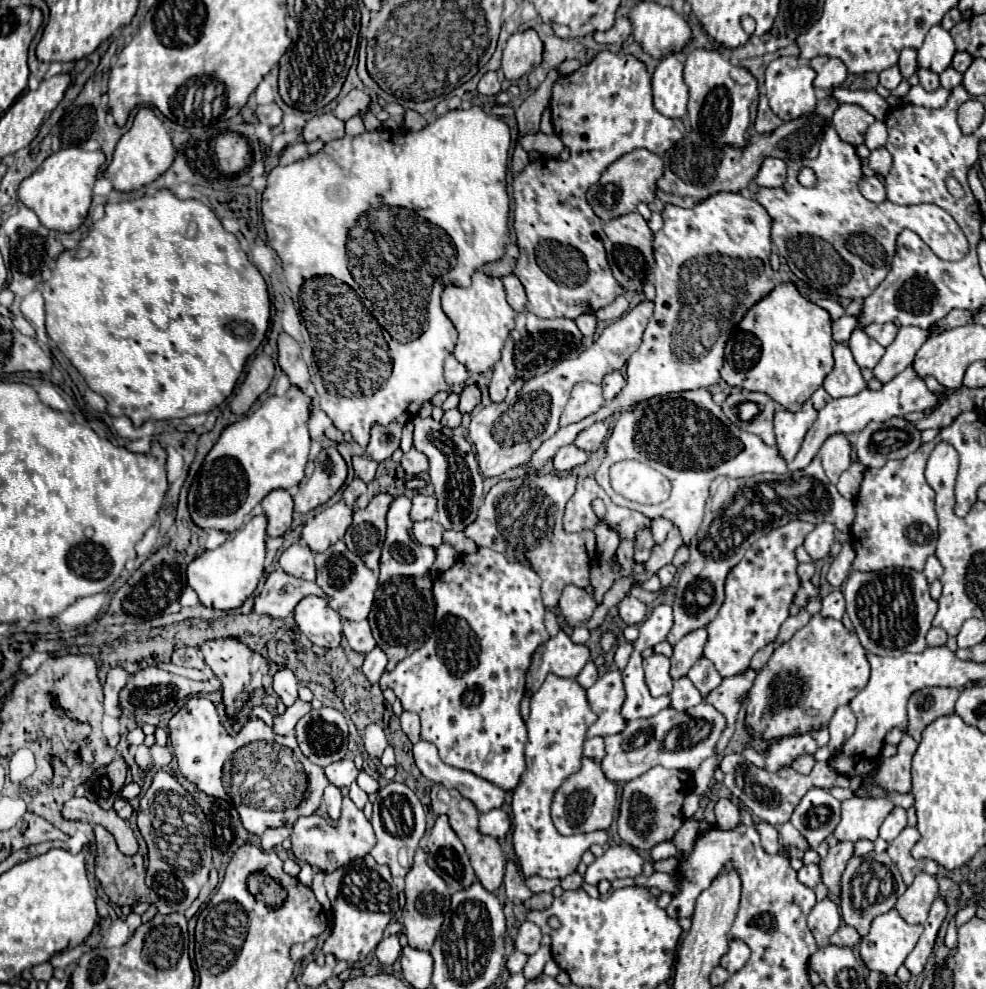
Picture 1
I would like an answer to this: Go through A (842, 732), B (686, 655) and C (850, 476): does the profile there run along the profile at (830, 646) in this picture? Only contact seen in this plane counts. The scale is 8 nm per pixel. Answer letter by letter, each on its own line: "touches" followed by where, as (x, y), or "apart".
A: touches (835, 711)
B: apart
C: apart

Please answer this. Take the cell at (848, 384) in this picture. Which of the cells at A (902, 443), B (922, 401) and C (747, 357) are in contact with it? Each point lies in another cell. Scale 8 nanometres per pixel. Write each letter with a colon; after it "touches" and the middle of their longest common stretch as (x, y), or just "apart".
A: apart
B: touches (849, 396)
C: touches (833, 365)

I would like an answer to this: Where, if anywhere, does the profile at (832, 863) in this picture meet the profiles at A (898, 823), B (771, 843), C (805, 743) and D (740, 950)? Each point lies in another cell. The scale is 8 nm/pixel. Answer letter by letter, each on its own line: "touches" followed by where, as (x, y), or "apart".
A: apart
B: apart
C: apart
D: apart

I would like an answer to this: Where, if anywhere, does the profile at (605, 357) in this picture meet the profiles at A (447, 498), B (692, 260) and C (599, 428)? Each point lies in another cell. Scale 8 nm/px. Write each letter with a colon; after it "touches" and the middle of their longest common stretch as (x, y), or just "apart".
A: touches (474, 455)
B: touches (643, 333)
C: apart

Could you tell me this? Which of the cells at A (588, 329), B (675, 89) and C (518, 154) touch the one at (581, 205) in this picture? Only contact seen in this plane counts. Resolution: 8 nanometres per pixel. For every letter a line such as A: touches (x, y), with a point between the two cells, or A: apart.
A: touches (585, 313)
B: touches (655, 107)
C: touches (522, 168)

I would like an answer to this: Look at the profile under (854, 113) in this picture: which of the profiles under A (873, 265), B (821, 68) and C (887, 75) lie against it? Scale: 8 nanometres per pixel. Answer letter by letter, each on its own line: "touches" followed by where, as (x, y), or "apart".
A: touches (841, 138)
B: apart
C: apart

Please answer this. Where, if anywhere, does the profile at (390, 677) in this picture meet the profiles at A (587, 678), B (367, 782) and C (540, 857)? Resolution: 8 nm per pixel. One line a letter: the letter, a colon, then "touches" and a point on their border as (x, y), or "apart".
A: apart
B: apart
C: touches (524, 755)

